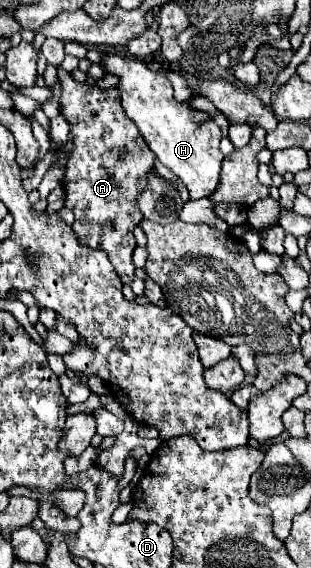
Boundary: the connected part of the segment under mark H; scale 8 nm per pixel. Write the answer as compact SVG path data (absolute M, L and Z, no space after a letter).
M103 55L103 65L107 71L121 77L117 89L121 91L119 101L125 107L127 117L139 127L149 149L155 157L167 165L187 187L189 199L201 199L215 193L219 187L219 167L223 163L223 153L219 151L221 129L211 119L199 127L191 121L191 111L197 111L191 105L191 99L177 101L173 95L173 85L165 75L159 75L141 59L129 59L123 55Z

